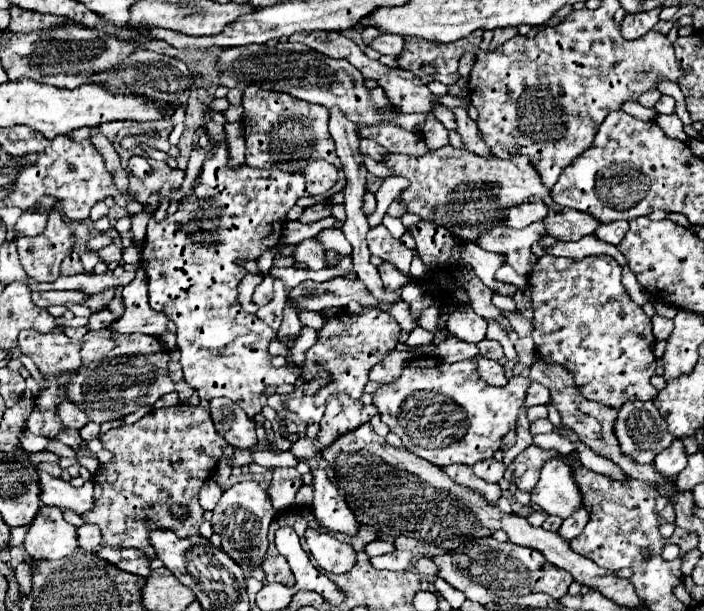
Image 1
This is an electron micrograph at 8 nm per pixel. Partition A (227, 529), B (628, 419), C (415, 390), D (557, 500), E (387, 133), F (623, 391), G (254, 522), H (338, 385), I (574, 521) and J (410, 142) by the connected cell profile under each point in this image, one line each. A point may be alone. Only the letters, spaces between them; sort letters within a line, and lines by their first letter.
A G
B
C
D
E J
F
H
I

